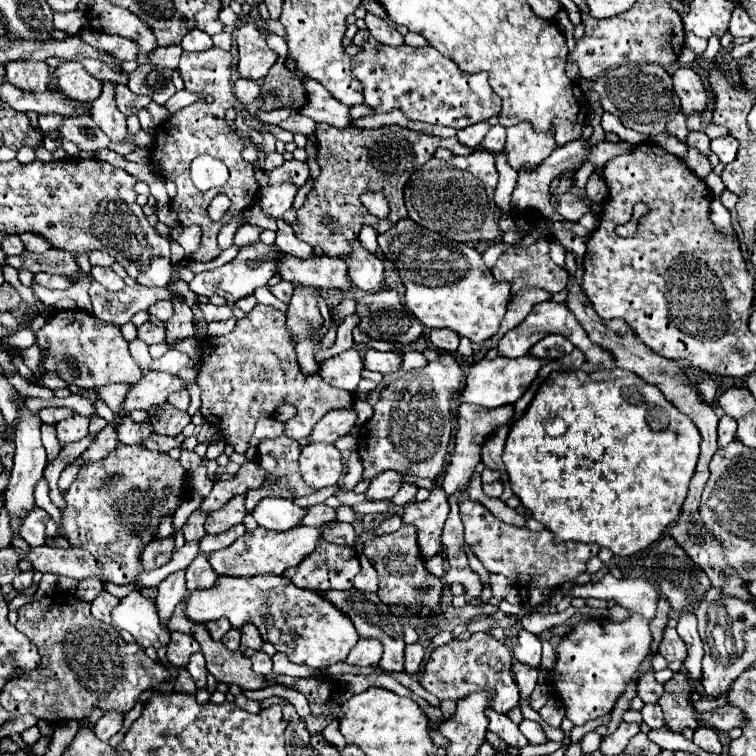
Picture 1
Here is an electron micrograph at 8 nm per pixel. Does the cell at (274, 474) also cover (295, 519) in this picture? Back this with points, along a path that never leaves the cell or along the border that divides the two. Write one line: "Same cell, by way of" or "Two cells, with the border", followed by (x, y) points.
Two cells, with the border (252, 513), (253, 509), (256, 507), (256, 504), (265, 497), (282, 497), (285, 499), (290, 499), (292, 502), (295, 502)

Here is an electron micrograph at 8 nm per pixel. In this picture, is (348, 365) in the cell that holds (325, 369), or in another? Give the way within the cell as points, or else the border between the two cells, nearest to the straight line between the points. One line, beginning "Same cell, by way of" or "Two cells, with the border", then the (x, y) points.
Same cell, by way of (336, 368)

